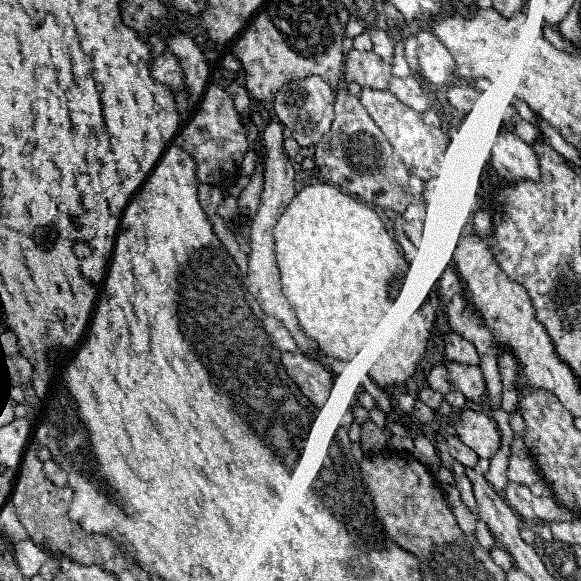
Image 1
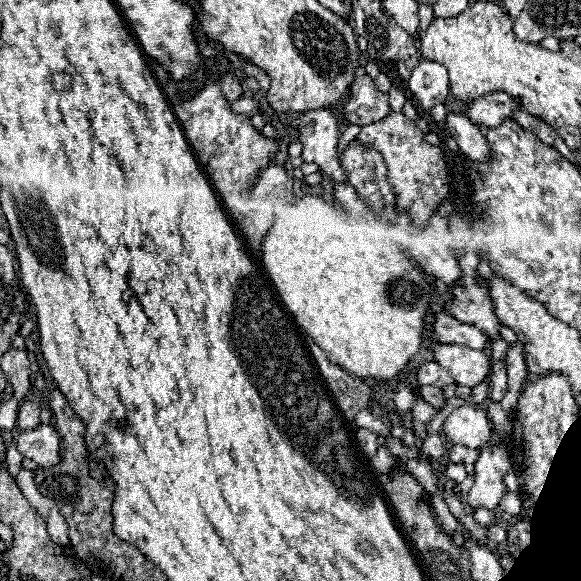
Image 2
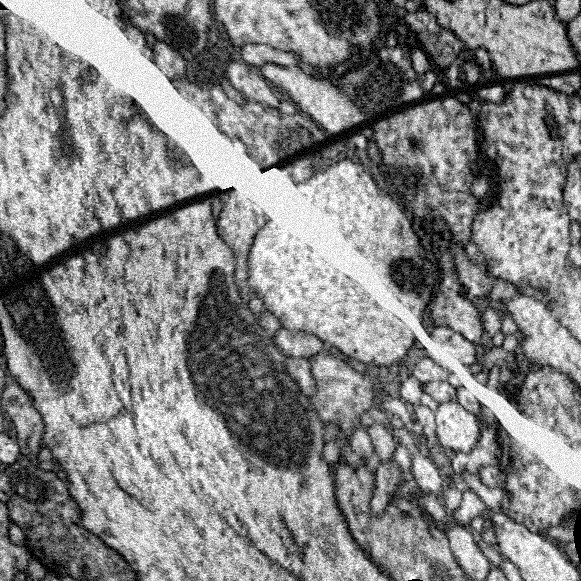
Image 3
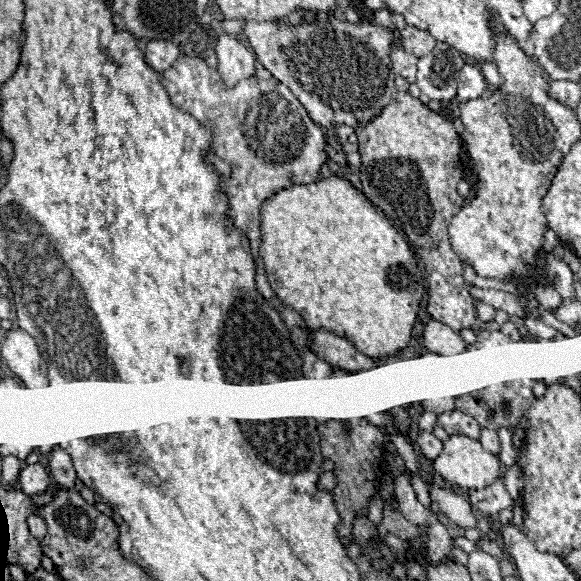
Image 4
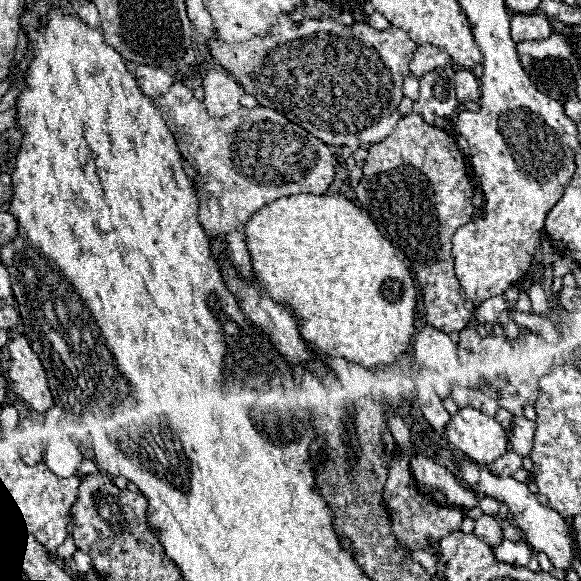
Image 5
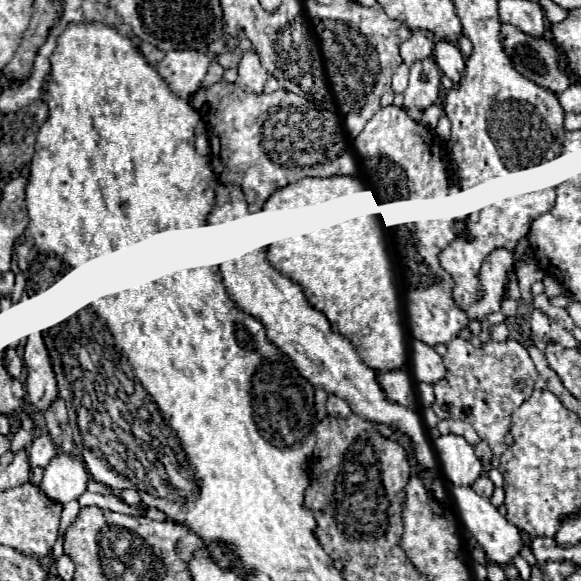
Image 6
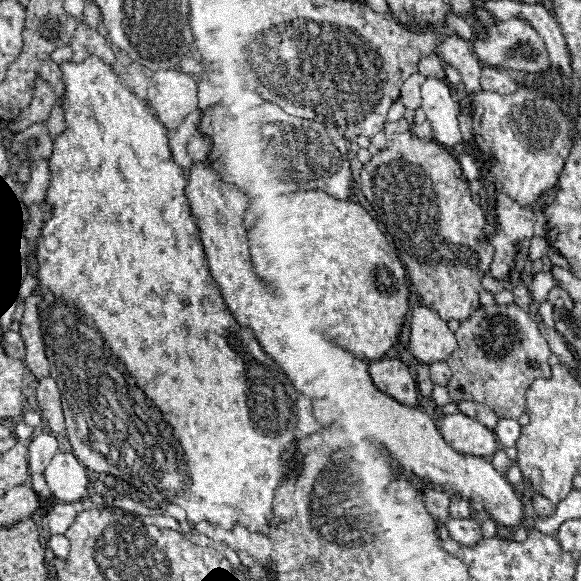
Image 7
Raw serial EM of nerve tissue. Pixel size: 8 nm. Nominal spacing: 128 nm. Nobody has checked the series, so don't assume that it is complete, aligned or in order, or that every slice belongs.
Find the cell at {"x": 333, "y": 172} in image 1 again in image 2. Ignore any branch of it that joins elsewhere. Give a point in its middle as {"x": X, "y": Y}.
{"x": 366, "y": 169}

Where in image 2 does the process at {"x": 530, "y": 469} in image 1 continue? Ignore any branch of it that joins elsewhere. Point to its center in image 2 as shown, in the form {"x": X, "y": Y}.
{"x": 488, "y": 490}

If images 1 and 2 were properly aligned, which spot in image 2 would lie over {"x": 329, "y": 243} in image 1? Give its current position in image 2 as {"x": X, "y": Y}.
{"x": 328, "y": 251}

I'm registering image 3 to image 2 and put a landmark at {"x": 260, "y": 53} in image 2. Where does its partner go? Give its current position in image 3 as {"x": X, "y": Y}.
{"x": 266, "y": 36}

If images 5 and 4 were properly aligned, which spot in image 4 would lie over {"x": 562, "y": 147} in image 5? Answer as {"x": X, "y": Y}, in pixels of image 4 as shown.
{"x": 561, "y": 130}

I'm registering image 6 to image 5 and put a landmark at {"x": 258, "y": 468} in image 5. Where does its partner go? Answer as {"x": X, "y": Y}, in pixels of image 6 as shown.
{"x": 266, "y": 477}

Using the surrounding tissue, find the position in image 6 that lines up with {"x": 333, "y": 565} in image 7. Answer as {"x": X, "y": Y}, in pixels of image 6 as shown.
{"x": 343, "y": 570}

